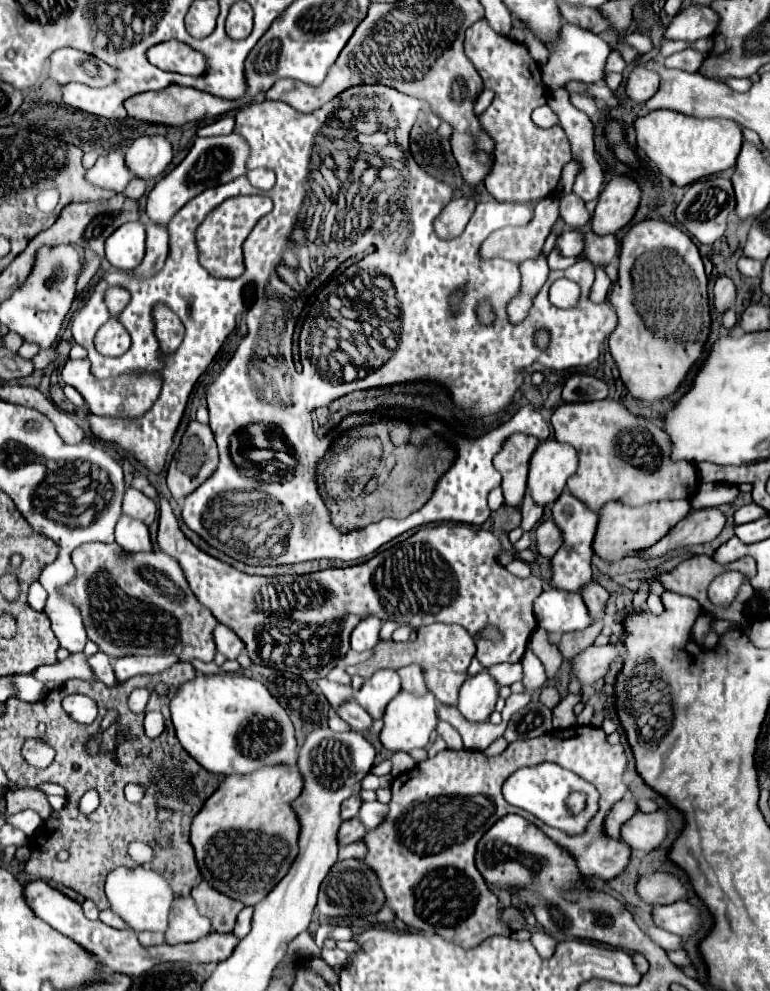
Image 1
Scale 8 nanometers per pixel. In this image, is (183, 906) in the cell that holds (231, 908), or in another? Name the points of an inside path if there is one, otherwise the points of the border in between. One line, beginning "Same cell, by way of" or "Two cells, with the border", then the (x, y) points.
Two cells, with the border (191, 897), (195, 900), (195, 903), (197, 904), (199, 911), (203, 915), (209, 917), (209, 919), (211, 920), (213, 932)

